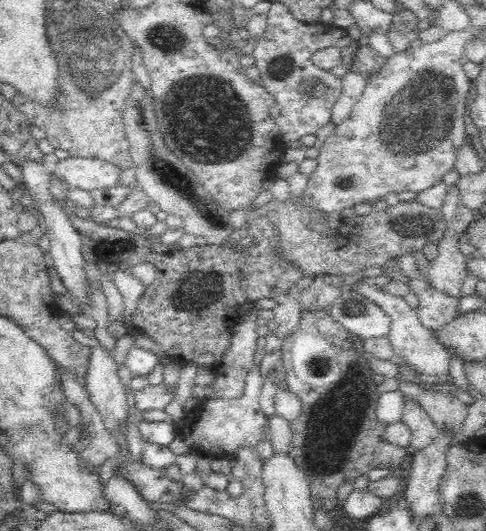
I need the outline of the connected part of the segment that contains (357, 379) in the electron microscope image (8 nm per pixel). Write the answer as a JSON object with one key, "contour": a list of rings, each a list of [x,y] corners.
{"contour":[[[319,303],[314,309],[301,309],[297,329],[281,341],[284,385],[301,401],[300,415],[291,422],[292,444],[287,454],[294,460],[296,467],[306,474],[314,507],[327,513],[337,511],[339,504],[336,493],[339,484],[353,481],[358,474],[365,475],[372,467],[397,468],[406,455],[404,448],[392,444],[386,438],[388,424],[380,421],[376,415],[379,390],[378,384],[372,380],[374,373],[370,369],[370,361],[375,358],[364,352],[364,349],[358,350],[358,341],[361,341],[360,337],[338,324],[331,312],[328,313]]]}

